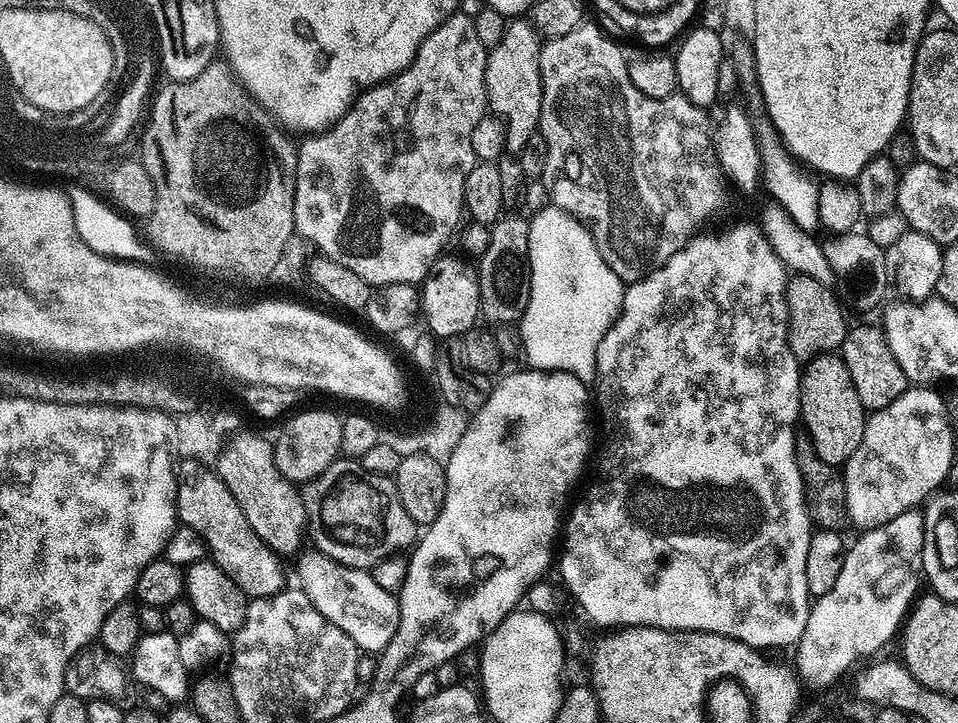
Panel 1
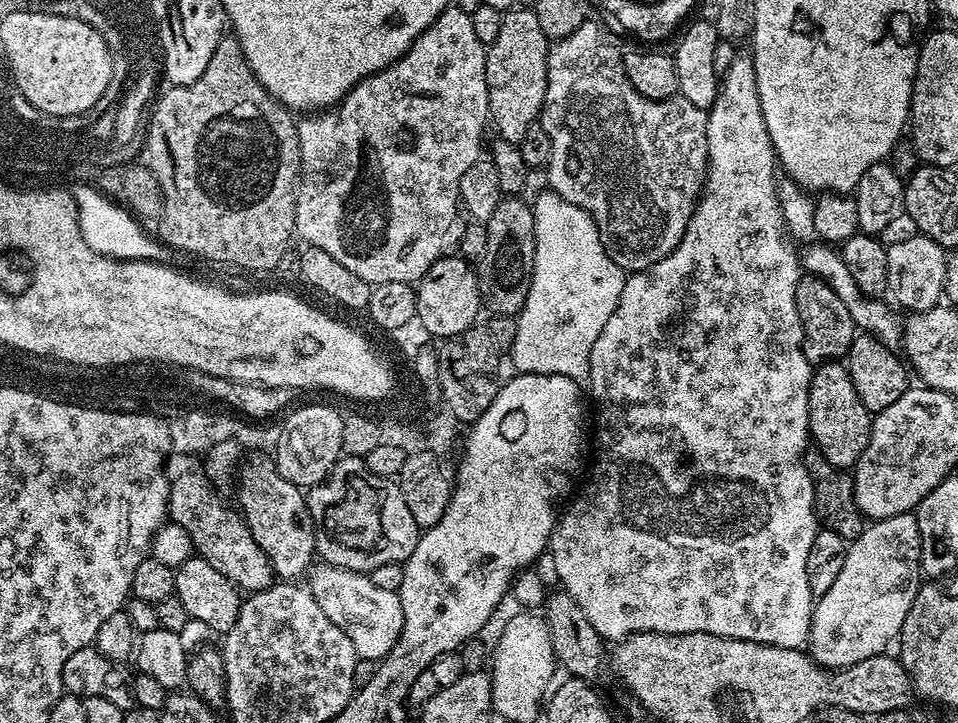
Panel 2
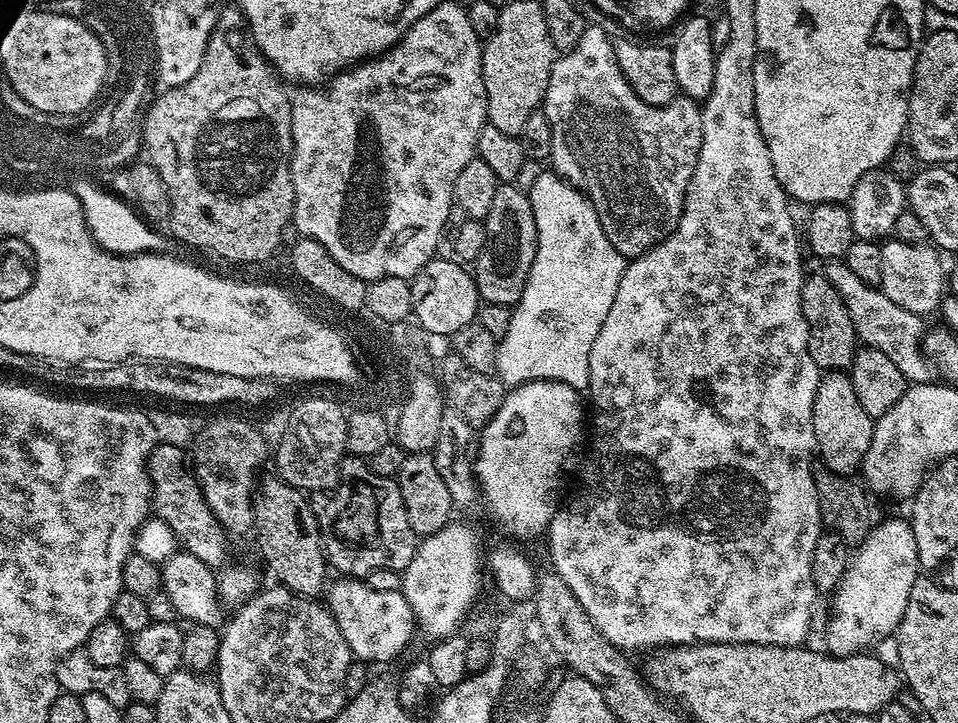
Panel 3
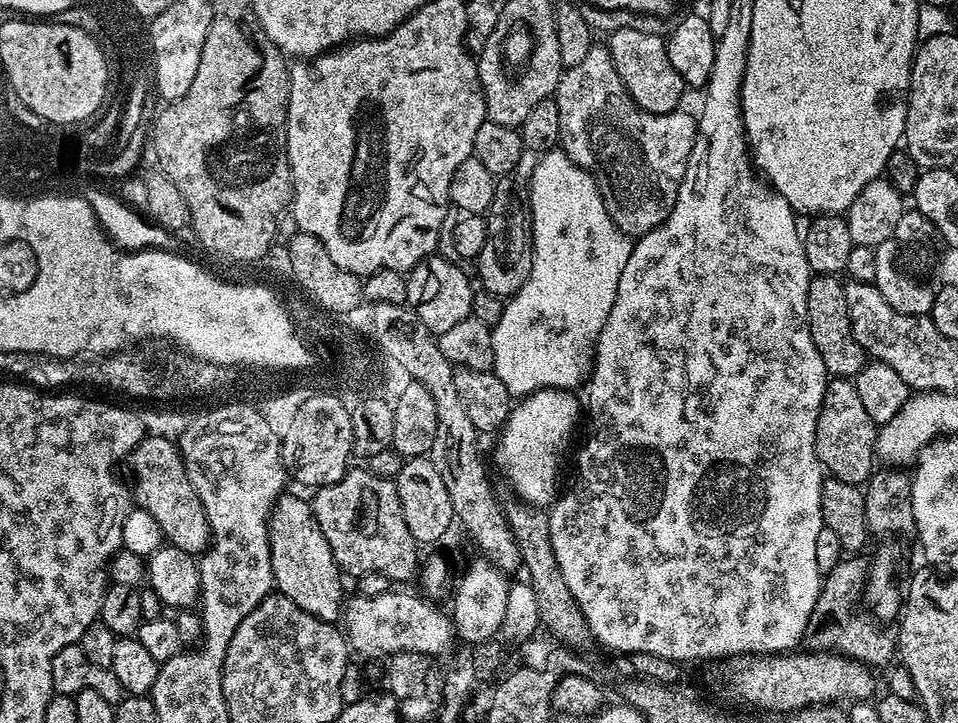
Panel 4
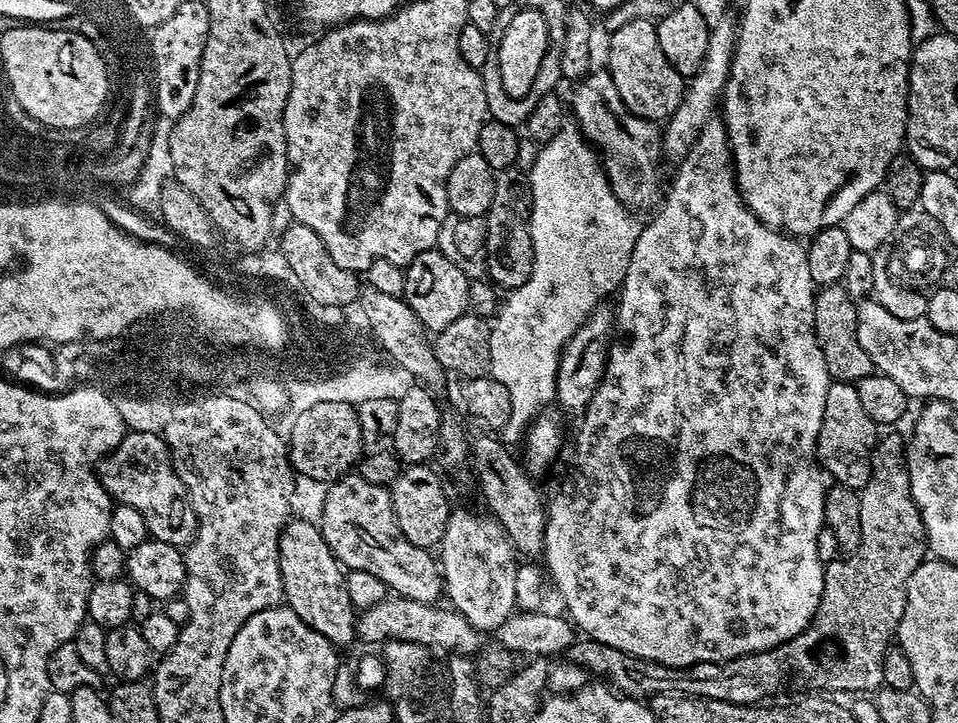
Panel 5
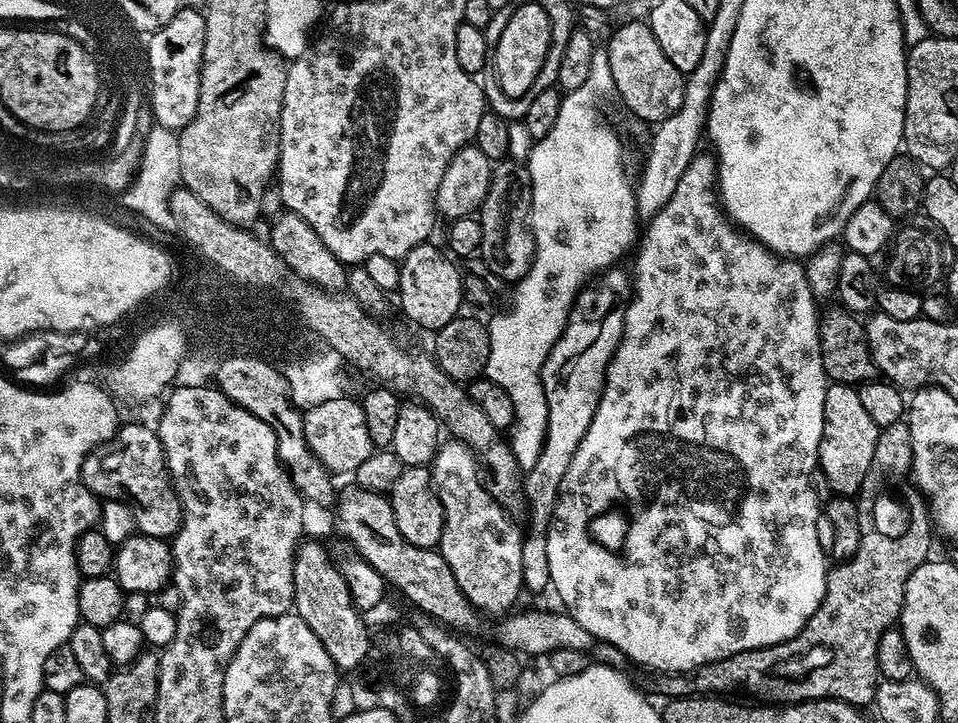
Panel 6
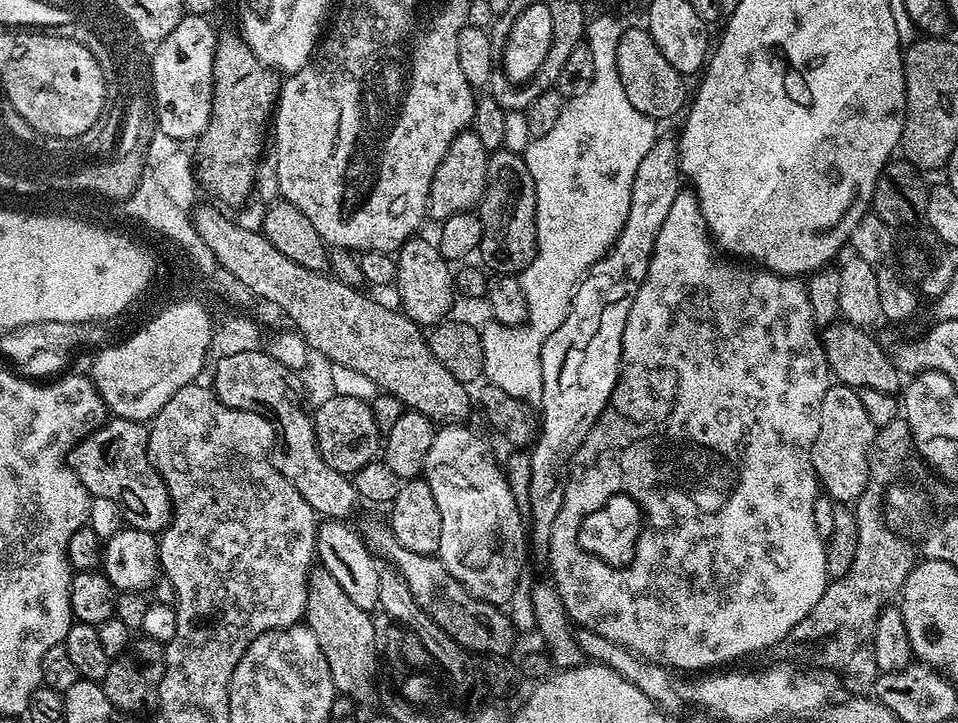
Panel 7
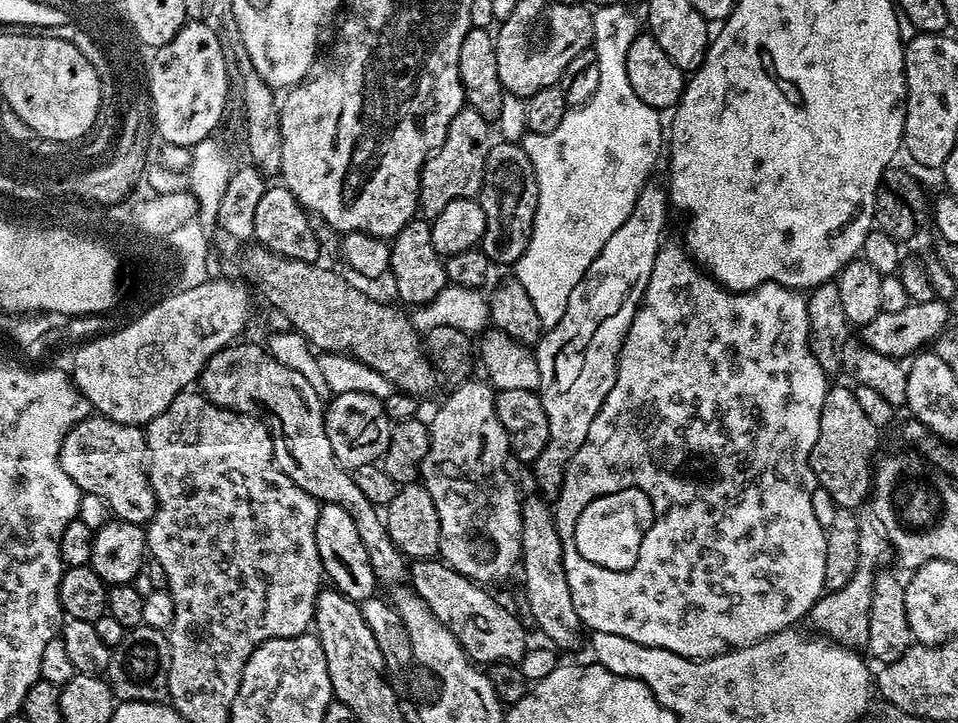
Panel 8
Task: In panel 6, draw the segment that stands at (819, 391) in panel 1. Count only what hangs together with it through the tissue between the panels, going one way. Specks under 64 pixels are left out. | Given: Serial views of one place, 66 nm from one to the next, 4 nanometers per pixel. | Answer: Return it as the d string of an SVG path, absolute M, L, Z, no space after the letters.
M829 383L826 390L826 402L824 403L824 433L820 443L820 463L819 471L828 479L828 484L833 489L833 493L841 496L855 497L856 491L865 487L868 479L868 472L872 469L874 460L874 446L878 442L880 429L876 427L875 422L870 419L870 414L862 406L862 398L859 391L851 384Z

